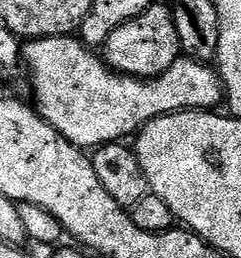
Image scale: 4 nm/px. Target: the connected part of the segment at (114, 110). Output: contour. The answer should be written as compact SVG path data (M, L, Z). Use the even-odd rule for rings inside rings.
M75 35L28 40L23 45L23 65L26 72L27 69L31 72L31 89L35 92L34 104L37 106L39 116L48 121L66 141L73 142L84 151L134 138L143 126L158 117L170 113L215 111L225 101L219 70L210 64L181 55L175 60L173 67L169 67L169 71L156 77L146 79L124 77L123 74L112 71L98 52L92 51Z

